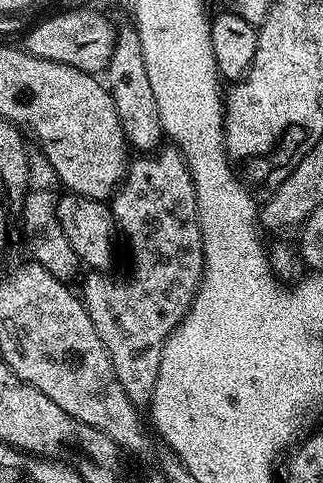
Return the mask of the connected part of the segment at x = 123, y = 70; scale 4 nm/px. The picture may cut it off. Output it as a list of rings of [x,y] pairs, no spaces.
[[[128,26],[117,31],[116,45],[106,69],[107,76],[106,87],[114,98],[114,106],[129,145],[144,152],[159,149],[165,139],[164,127],[158,114],[158,102],[154,99],[154,89],[150,86],[150,77],[146,75],[146,58],[142,58],[142,42],[135,27]]]

